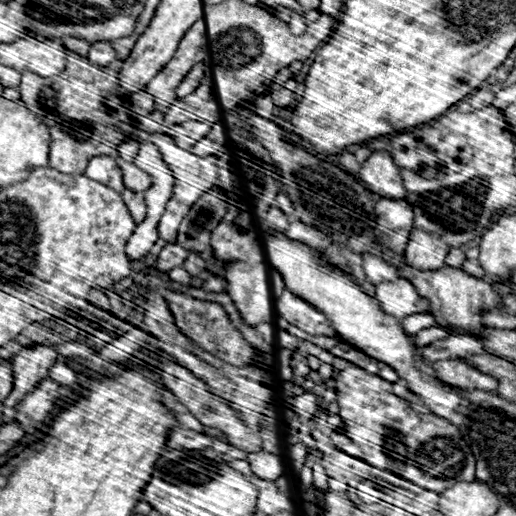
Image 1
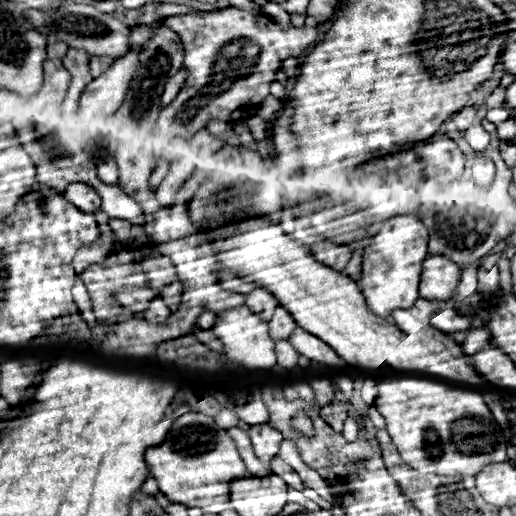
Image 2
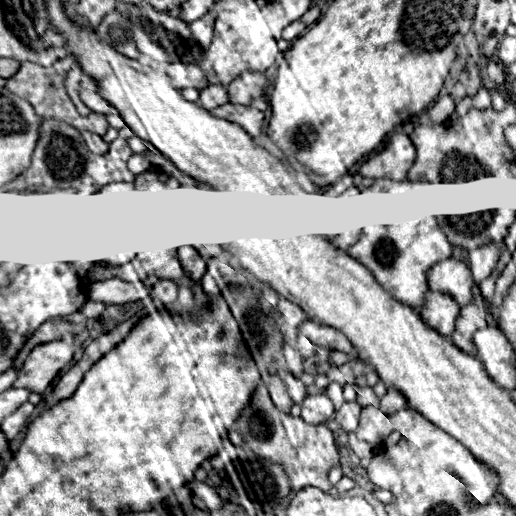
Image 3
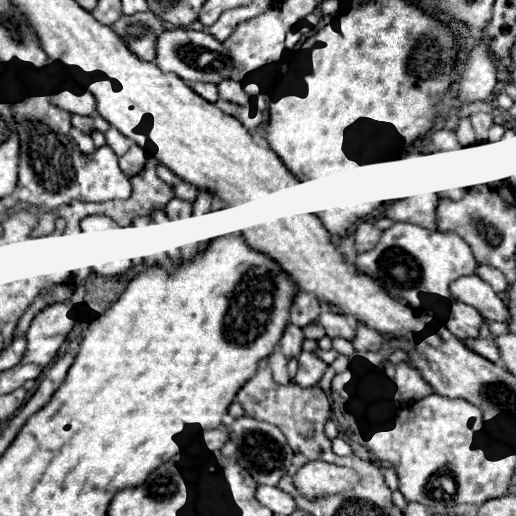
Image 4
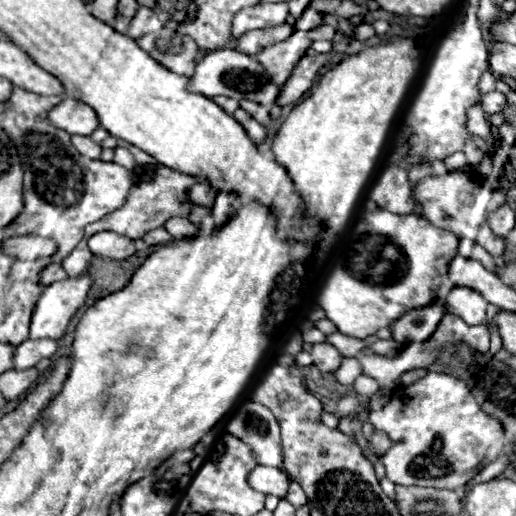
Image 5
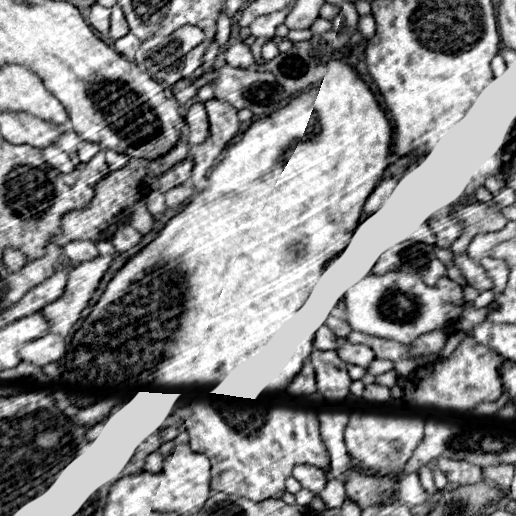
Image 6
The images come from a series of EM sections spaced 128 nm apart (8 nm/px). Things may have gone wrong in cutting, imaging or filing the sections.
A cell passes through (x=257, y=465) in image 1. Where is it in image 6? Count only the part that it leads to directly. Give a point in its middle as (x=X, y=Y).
(x=314, y=479)

